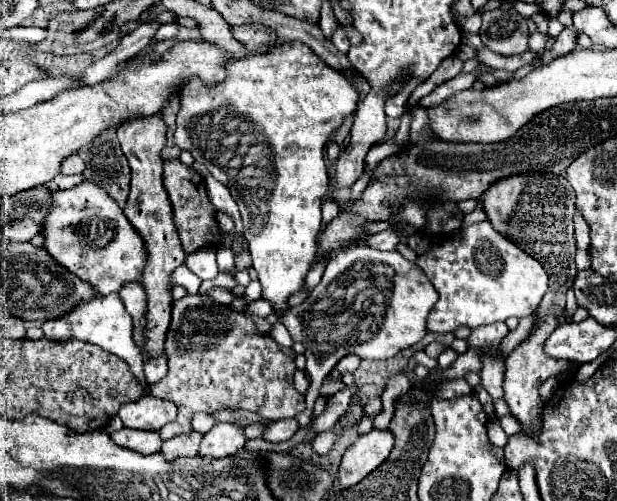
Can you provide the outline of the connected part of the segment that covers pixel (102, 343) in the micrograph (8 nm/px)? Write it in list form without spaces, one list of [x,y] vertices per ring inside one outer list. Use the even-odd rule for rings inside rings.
[[[110,293],[110,295],[96,295],[90,301],[82,301],[80,305],[76,305],[72,311],[64,313],[62,317],[50,319],[42,325],[42,331],[46,331],[46,337],[54,337],[58,341],[64,341],[64,337],[74,337],[86,343],[94,343],[98,347],[102,347],[108,353],[114,353],[116,357],[124,359],[134,375],[134,379],[138,381],[138,385],[144,389],[144,395],[150,395],[150,387],[146,383],[144,377],[144,357],[140,353],[140,349],[136,347],[134,339],[132,339],[132,317],[128,315],[122,299],[118,293]]]

